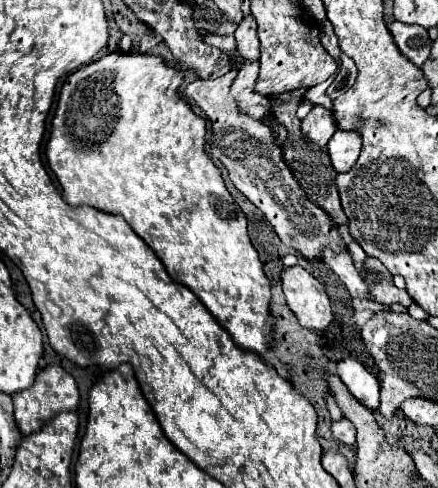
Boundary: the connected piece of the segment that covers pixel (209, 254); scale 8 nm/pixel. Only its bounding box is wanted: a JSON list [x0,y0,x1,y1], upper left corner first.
[45,51,271,355]

